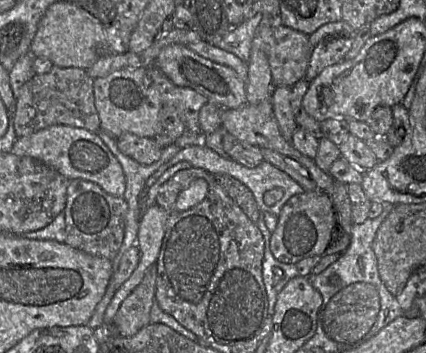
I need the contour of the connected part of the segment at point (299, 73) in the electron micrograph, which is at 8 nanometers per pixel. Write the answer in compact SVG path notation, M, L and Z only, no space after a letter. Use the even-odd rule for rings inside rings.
M281 24L274 29L272 44L269 46L268 60L275 88L280 86L292 87L305 78L311 51L309 35Z

